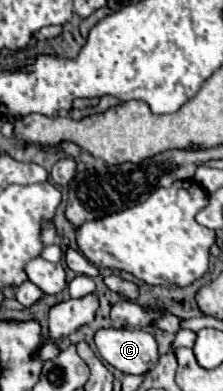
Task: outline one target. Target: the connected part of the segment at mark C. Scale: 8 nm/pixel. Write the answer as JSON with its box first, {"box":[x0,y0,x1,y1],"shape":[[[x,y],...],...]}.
{"box":[95,329,157,375],"shape":[[[99,329],[95,335],[99,355],[125,375],[145,375],[157,361],[157,341],[143,329]]]}

